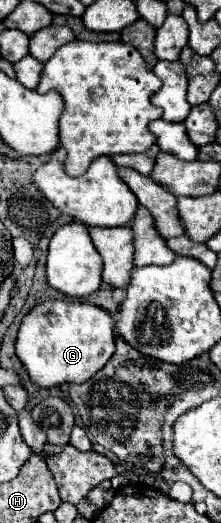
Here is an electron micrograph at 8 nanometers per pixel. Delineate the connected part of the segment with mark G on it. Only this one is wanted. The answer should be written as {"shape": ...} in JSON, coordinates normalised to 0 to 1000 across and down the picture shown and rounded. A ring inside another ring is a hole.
{"shape":[[[208,572],[109,610],[72,648],[72,679],[181,740],[380,732],[452,709],[516,675],[516,614],[489,595],[362,576]]]}

